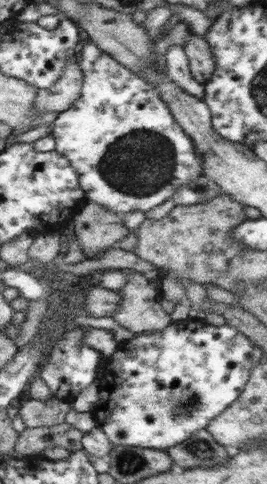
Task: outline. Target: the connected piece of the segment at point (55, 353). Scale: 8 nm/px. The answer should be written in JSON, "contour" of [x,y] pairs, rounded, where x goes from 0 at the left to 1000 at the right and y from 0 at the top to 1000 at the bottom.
{"contour":[[[285,680],[247,690],[247,694],[255,694],[255,698],[247,698],[247,711],[232,707],[240,698],[225,698],[217,715],[187,719],[176,746],[157,754],[150,764],[150,779],[184,800],[191,816],[262,835],[285,826],[285,818],[292,818],[315,802],[330,802],[330,798],[360,785],[367,764],[390,740],[367,723],[352,723],[352,719],[307,711],[307,688],[307,684]]]}

